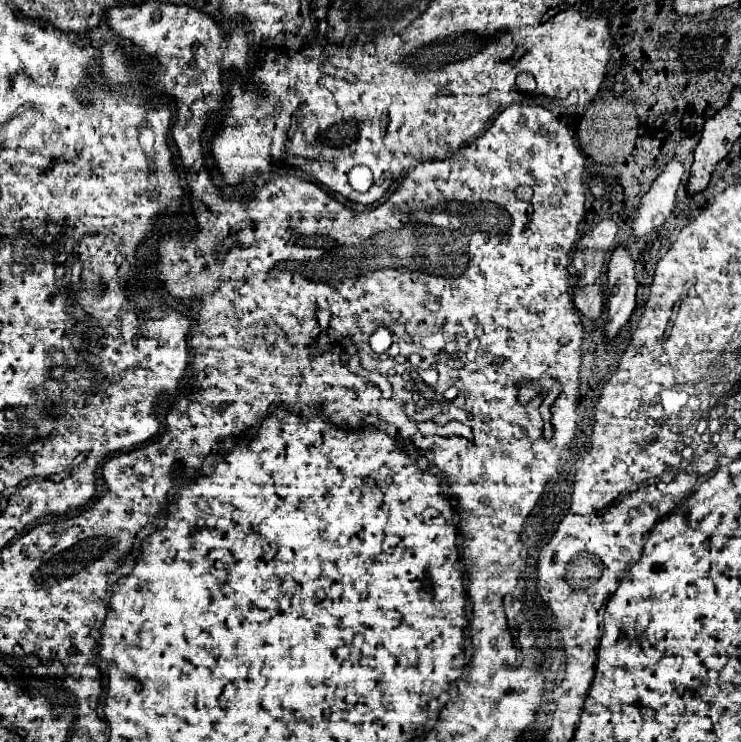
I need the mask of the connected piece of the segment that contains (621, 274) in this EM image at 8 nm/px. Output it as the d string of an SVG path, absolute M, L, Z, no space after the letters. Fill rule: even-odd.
M617 246L609 270L607 270L607 312L609 322L605 326L607 338L613 338L619 334L623 324L629 320L633 308L635 308L635 260L631 258L631 252L625 246Z

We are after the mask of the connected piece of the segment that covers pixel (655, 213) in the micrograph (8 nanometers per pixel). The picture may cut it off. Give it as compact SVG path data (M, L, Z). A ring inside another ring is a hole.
M673 158L667 162L665 170L655 178L655 182L651 184L651 190L643 196L641 206L639 206L639 216L631 226L635 236L641 238L641 236L657 230L673 214L675 192L679 188L683 170L685 168L683 168L681 160Z

